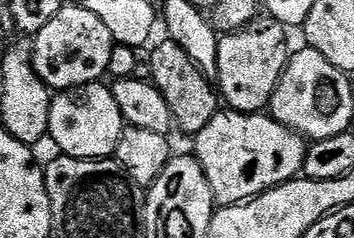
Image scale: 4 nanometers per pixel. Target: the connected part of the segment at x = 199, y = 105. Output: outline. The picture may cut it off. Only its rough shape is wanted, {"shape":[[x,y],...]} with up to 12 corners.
{"shape":[[175,41],[152,45],[148,75],[174,125],[199,133],[219,111],[210,77]]}

